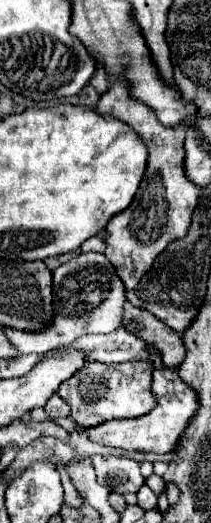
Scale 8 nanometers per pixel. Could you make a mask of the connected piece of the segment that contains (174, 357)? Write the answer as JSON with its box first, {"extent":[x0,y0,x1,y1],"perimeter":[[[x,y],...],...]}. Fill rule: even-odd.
{"extent":[122,302,184,368],"perimeter":[[[126,302],[122,326],[130,334],[142,338],[144,342],[156,344],[168,368],[178,368],[180,360],[184,360],[184,344],[180,344],[180,334],[170,330],[162,320],[158,320],[150,312],[140,310],[130,302]]]}

